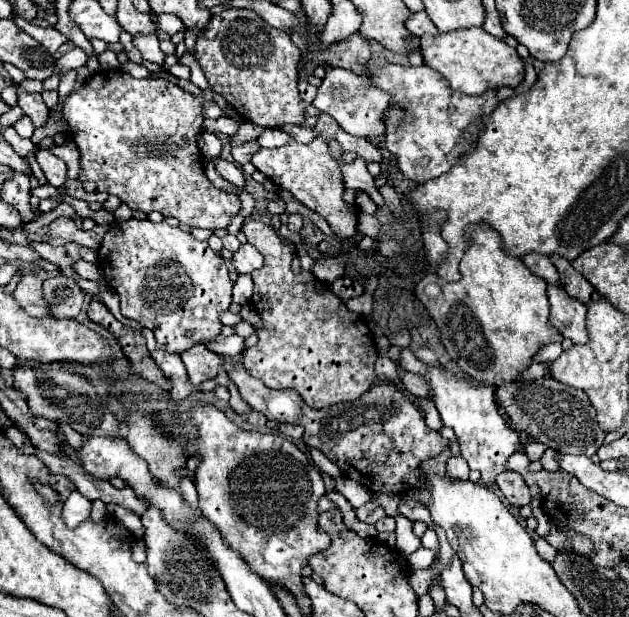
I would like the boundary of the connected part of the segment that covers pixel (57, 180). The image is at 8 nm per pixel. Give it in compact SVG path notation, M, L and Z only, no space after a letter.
M39 150L37 152L37 162L39 162L41 170L45 172L45 178L47 178L47 182L51 186L59 188L59 186L65 184L65 180L67 180L67 166L65 166L65 162L61 158L53 156L49 150Z

